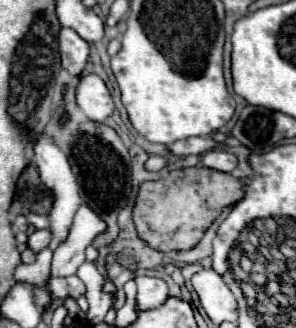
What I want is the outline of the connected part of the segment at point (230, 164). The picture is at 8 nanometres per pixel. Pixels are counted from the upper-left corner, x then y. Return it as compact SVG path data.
M211 150L203 154L203 166L221 172L233 172L237 168L237 158L223 150Z

